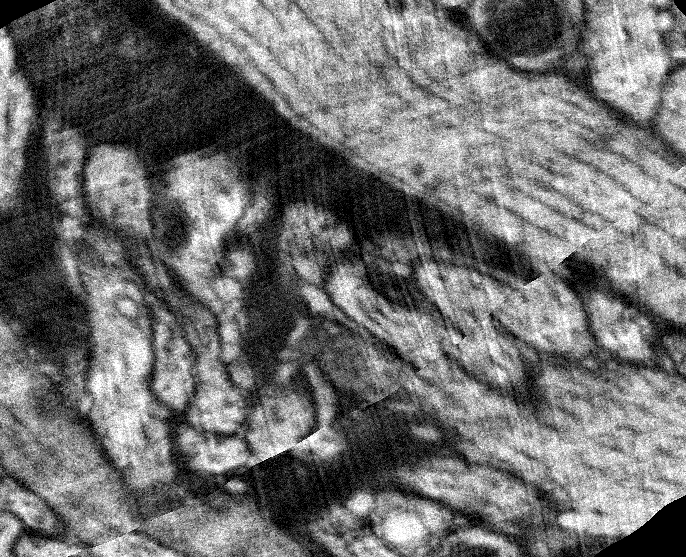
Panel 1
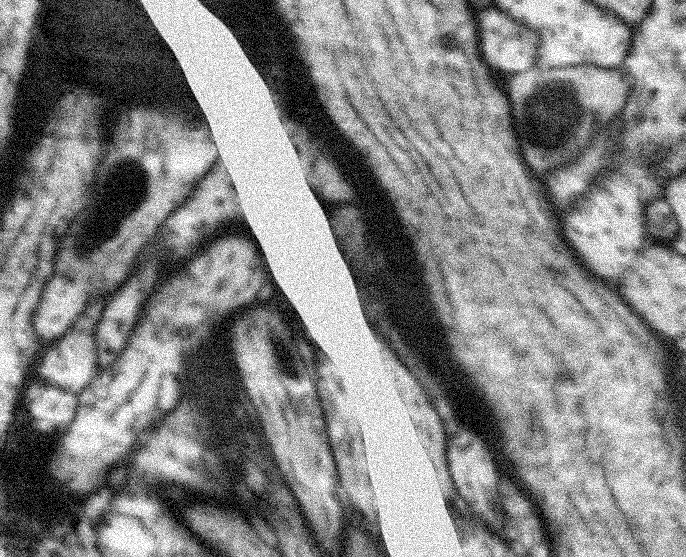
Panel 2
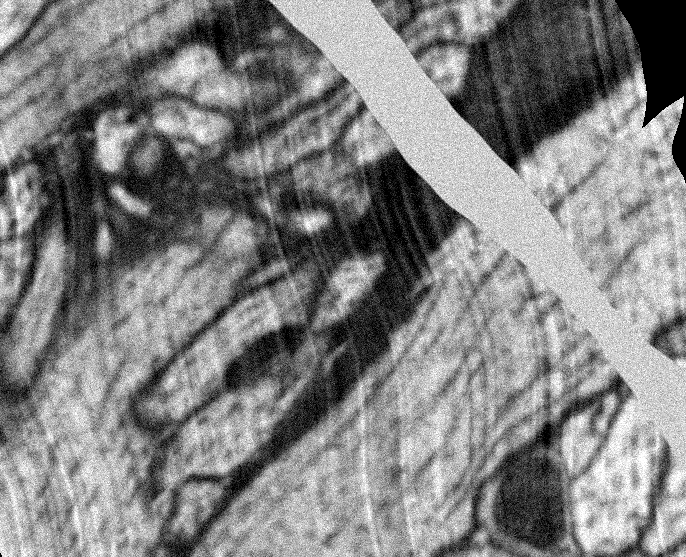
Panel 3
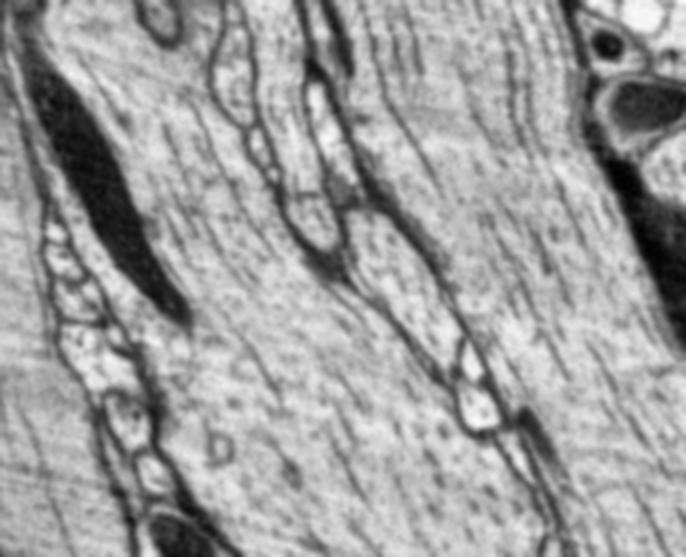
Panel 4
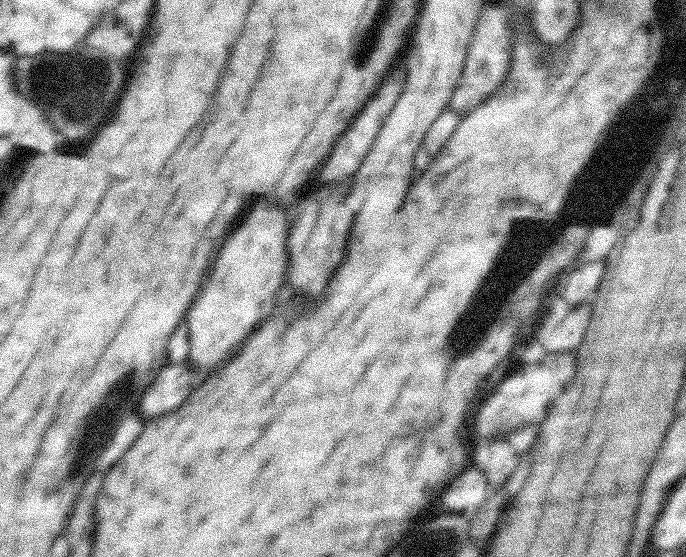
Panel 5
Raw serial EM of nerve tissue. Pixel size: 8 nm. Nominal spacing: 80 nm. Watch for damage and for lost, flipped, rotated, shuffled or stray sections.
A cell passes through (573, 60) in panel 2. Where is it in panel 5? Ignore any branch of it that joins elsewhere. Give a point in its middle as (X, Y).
(48, 5)

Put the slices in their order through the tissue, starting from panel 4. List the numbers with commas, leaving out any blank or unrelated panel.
4, 5, 3, 1, 2

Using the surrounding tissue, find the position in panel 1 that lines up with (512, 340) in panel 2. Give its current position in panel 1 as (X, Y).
(576, 226)

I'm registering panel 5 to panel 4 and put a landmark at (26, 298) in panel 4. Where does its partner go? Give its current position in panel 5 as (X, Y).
(622, 321)

